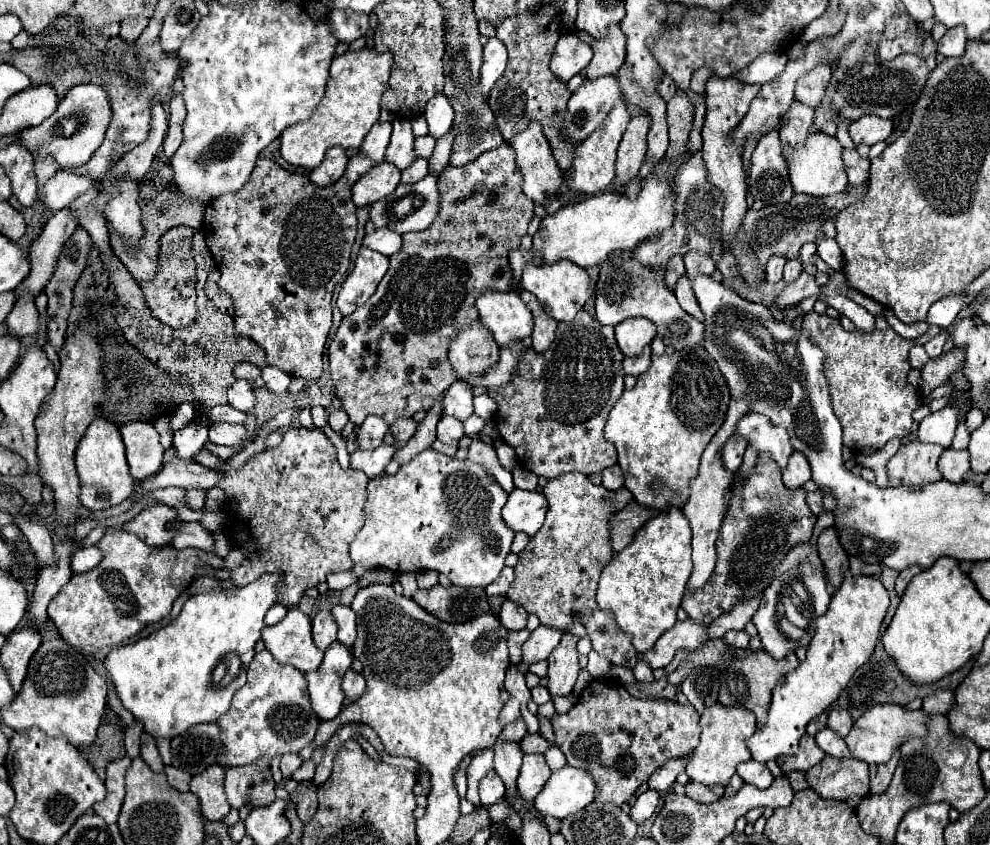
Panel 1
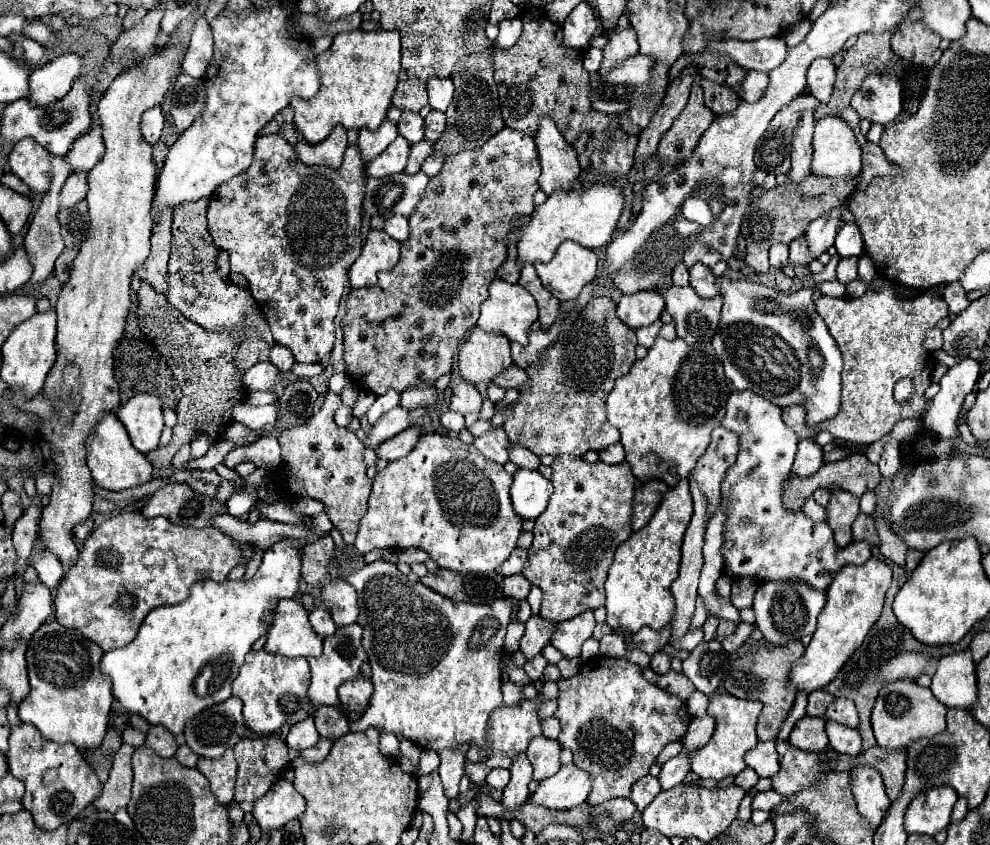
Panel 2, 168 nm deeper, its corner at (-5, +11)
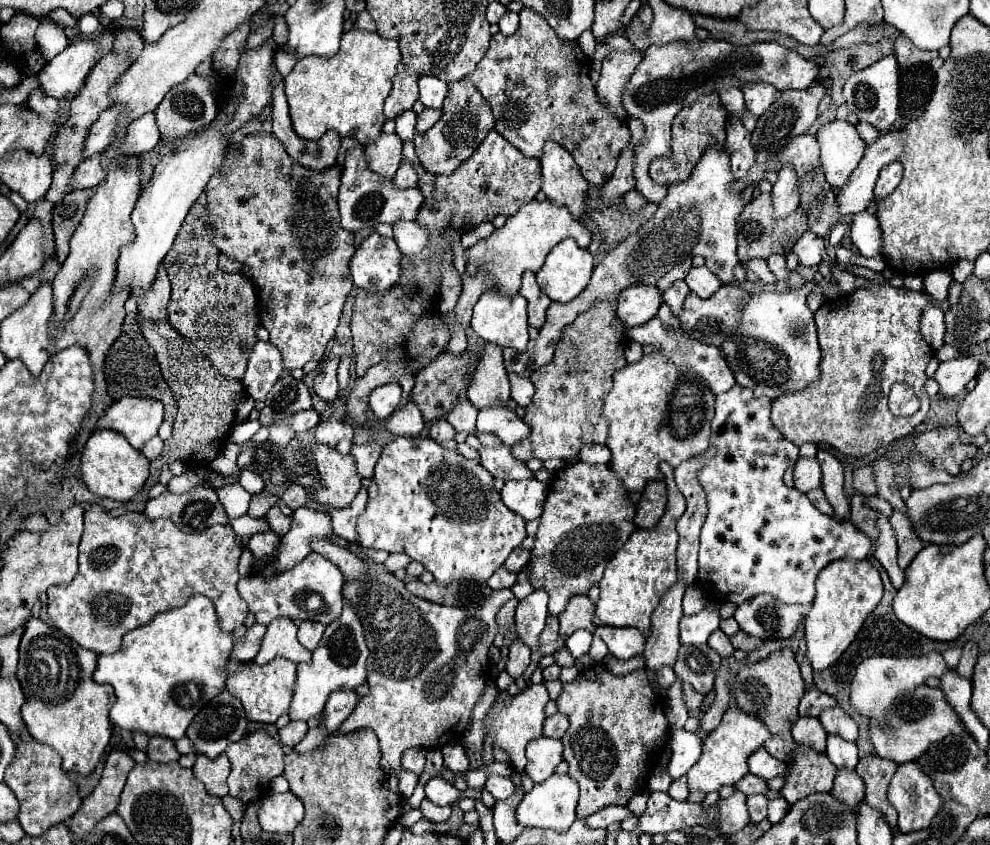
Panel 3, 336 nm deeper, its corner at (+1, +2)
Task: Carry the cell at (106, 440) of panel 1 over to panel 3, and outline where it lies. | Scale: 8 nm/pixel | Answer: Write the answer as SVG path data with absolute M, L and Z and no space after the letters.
M94 431L82 453L82 481L90 491L116 501L130 501L148 479L148 459L130 447L118 431Z

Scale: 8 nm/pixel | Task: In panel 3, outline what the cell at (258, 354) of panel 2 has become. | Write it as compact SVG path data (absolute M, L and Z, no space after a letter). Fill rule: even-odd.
M202 193L196 199L196 203L190 207L190 211L188 211L188 215L186 215L186 219L184 219L184 223L182 223L178 235L176 235L178 241L180 241L180 255L168 251L166 259L162 261L162 265L166 267L168 277L172 281L172 299L168 303L168 321L174 327L174 325L178 325L178 323L174 323L178 319L178 315L184 315L184 319L188 323L194 323L194 325L192 327L184 327L184 329L176 329L176 331L180 331L182 337L192 341L198 349L202 349L204 359L210 359L210 363L222 361L220 367L218 367L218 363L214 363L214 367L218 371L222 371L222 375L226 379L242 380L247 367L248 353L250 353L250 349L256 343L256 327L260 323L256 315L248 315L248 307L257 302L256 289L252 285L252 281L243 276L242 273L226 273L226 271L222 271L218 267L218 249L212 245L214 231L208 225L210 225L210 219L208 219L206 193ZM210 279L214 279L214 283L210 283ZM237 279L242 279L242 285L238 284ZM178 285L188 287L188 293L180 293ZM228 361L232 361L232 363L228 363Z

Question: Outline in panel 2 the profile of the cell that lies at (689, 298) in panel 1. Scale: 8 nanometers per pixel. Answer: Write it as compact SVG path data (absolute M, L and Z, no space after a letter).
M694 264L690 268L690 286L696 290L696 294L700 294L700 298L714 298L718 294L714 274L704 264Z

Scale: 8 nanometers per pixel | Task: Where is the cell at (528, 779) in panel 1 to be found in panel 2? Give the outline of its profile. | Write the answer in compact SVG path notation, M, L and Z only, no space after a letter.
M536 736L528 750L526 750L526 756L534 768L534 774L532 778L542 782L546 780L548 776L556 774L560 770L560 744L556 740L548 740L544 736Z

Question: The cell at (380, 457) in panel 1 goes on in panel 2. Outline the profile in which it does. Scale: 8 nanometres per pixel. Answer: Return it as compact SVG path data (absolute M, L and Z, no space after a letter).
M396 406L396 410L390 410L388 414L384 414L382 418L378 418L378 422L372 426L370 434L366 436L364 444L372 450L376 450L376 446L380 446L380 442L386 442L390 438L394 438L396 434L400 434L402 430L406 430L408 424L408 410Z

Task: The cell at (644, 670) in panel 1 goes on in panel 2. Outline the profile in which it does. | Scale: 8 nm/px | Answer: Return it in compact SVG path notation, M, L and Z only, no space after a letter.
M656 652L652 656L652 662L650 662L650 668L656 672L656 674L666 674L670 670L670 656L666 652Z

